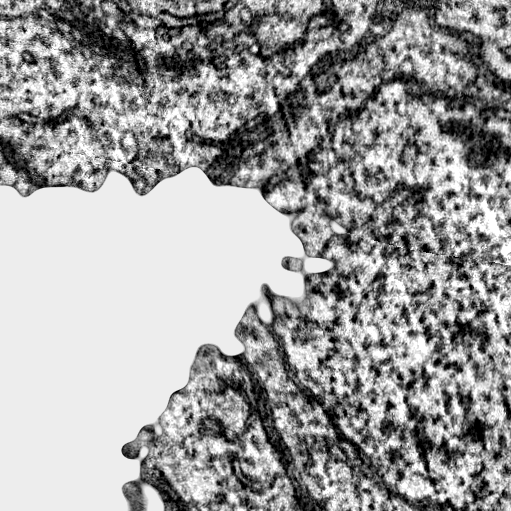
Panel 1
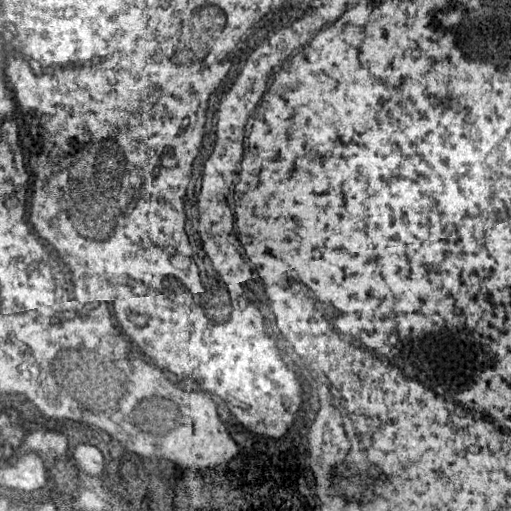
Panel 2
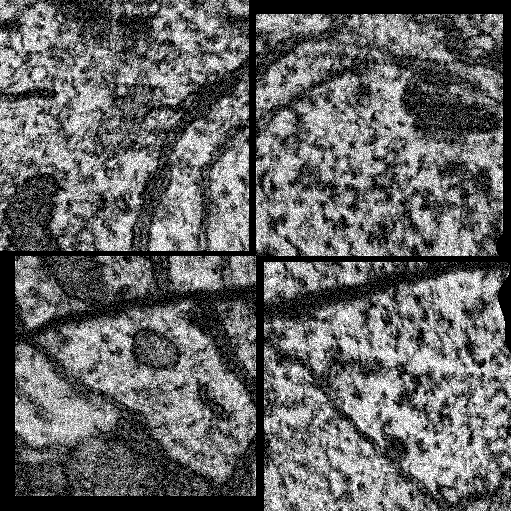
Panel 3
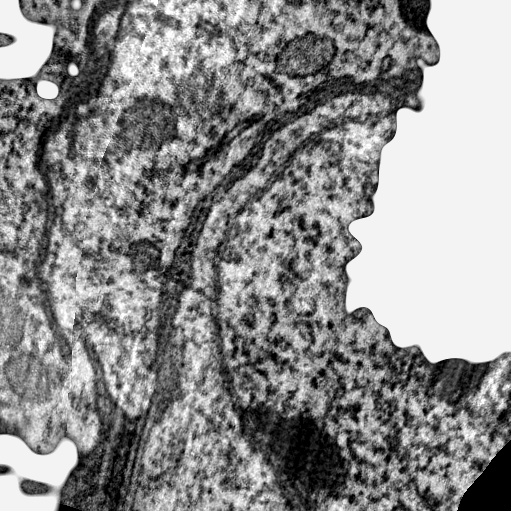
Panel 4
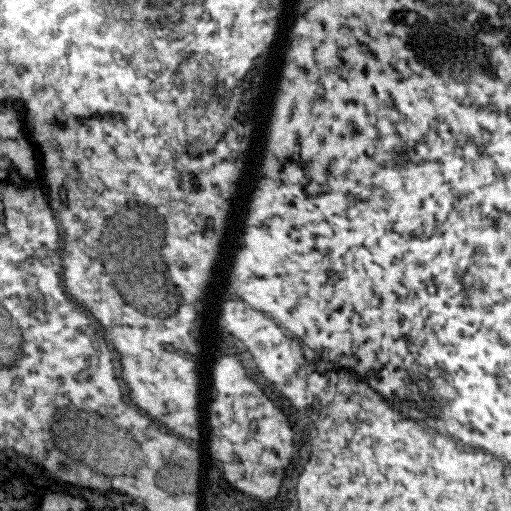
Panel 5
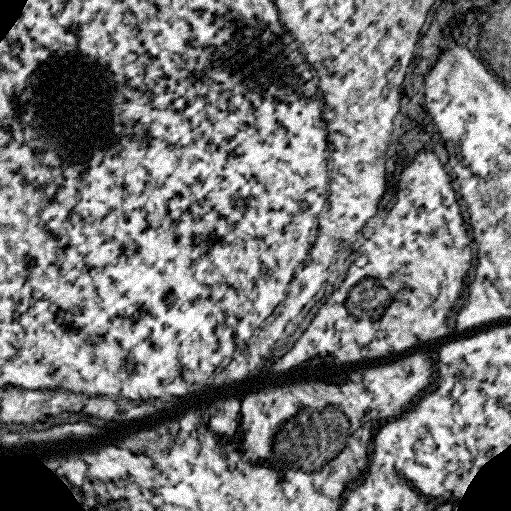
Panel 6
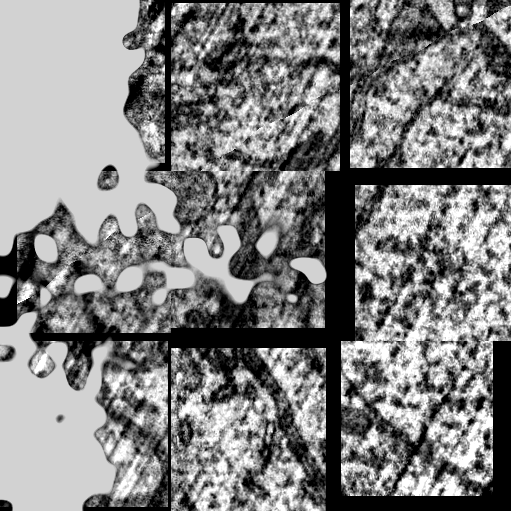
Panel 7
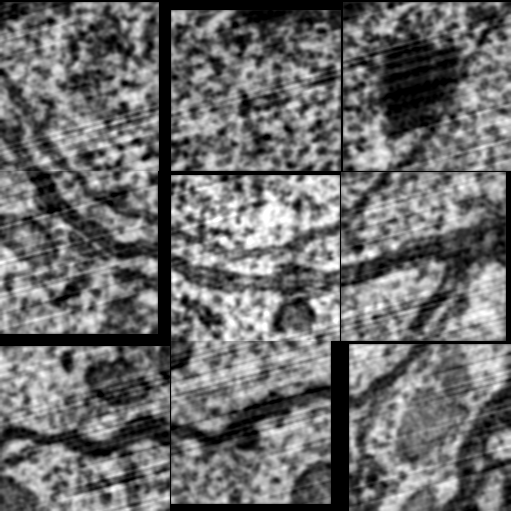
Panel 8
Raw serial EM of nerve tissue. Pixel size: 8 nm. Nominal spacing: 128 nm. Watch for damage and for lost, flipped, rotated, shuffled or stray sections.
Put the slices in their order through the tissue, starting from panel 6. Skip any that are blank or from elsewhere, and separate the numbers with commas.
6, 8, 4, 2, 5, 3, 1, 7

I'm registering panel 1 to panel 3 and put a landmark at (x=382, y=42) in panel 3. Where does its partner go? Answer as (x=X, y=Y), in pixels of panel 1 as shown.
(x=417, y=58)

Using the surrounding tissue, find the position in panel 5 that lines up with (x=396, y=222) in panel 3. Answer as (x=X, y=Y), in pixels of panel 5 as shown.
(x=420, y=159)

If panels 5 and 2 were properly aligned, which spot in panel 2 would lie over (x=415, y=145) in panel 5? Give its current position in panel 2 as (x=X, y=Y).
(x=441, y=137)

